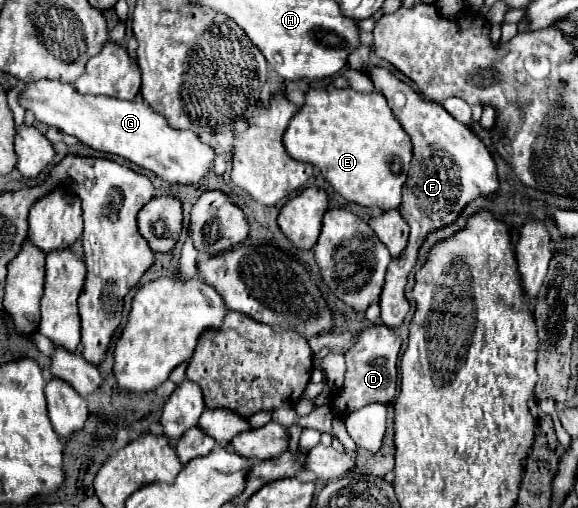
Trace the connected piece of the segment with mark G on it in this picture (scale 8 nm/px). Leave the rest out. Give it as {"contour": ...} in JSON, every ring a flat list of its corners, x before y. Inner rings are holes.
{"contour":[[38,80,26,84,26,88,18,94,18,104,24,110,30,110,36,122,76,136,82,144,94,150,122,156,140,168,156,172,166,182,196,184,208,174,216,156,214,150,198,138,198,134,170,128,166,118,154,112,146,102,124,102,110,96,82,96,76,94,72,84]]}

